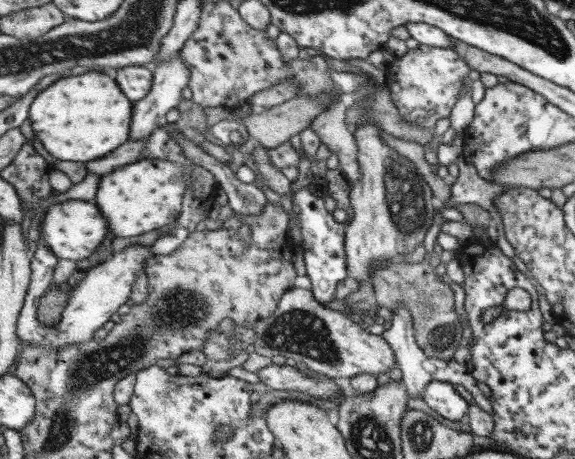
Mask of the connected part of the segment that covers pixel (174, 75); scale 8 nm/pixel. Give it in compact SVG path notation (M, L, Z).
M181 52L177 56L173 56L171 60L163 60L157 68L153 68L154 82L147 97L144 97L140 102L136 102L134 107L135 115L133 115L133 127L131 127L130 139L145 139L161 125L168 123L167 116L171 110L179 107L183 99L183 89L188 87L191 72L185 65L185 60L181 56Z

